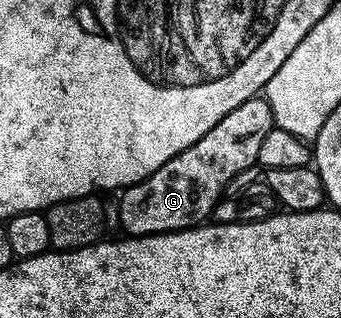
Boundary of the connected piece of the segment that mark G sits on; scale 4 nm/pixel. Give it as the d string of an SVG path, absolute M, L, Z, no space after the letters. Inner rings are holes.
M255 97L244 101L244 105L236 105L232 113L228 113L196 145L188 145L172 161L160 165L156 173L139 183L133 183L117 196L118 223L123 227L125 234L130 237L140 235L163 235L169 231L183 231L189 227L205 224L213 216L214 207L222 198L224 192L237 180L240 173L251 170L260 157L260 145L264 137L268 137L270 130L275 127L270 102L264 97Z

